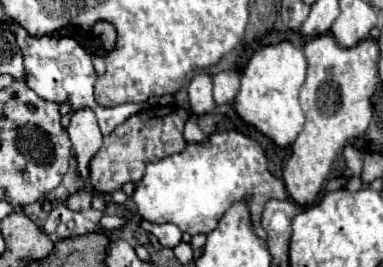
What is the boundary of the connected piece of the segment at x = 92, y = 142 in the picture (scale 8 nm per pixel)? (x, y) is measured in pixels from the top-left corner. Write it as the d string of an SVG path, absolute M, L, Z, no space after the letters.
M77 110L71 116L71 128L67 128L69 138L73 142L75 158L77 158L77 172L87 178L89 176L89 162L101 146L101 130L95 122L95 114L91 110Z

